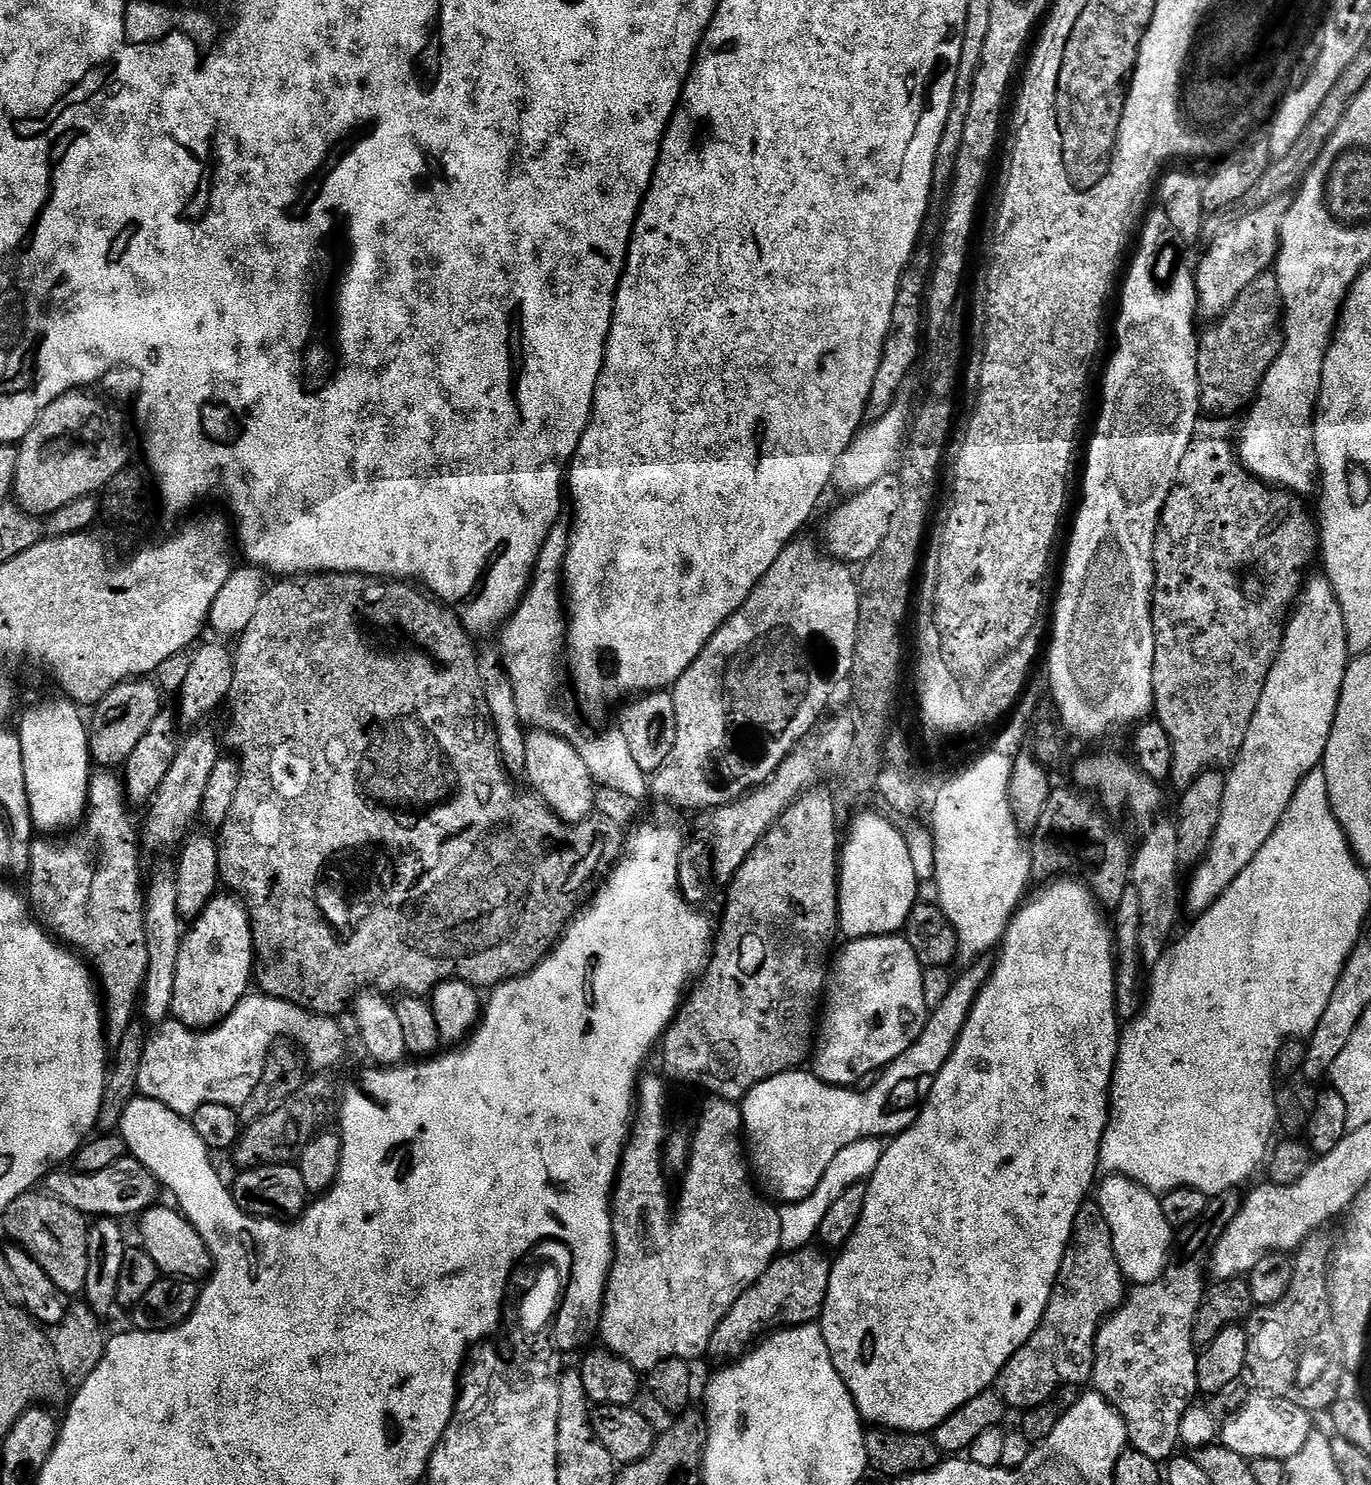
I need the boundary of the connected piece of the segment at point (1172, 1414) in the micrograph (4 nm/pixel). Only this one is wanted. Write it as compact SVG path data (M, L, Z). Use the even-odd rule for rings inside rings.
M1236 1190L1211 1197L1204 1217L1191 1229L1192 1240L1186 1241L1184 1248L1175 1249L1164 1274L1149 1284L1135 1285L1125 1295L1124 1303L1101 1323L1096 1334L1091 1387L1119 1410L1127 1428L1129 1445L1156 1463L1167 1461L1175 1455L1180 1444L1182 1418L1186 1410L1193 1407L1195 1400L1192 1399L1198 1396L1198 1352L1192 1339L1196 1315L1206 1291L1205 1250L1211 1249L1216 1239L1230 1226L1230 1222L1234 1222L1241 1203L1241 1193Z

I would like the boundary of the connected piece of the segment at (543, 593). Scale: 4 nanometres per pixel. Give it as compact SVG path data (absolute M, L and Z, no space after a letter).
M553 530L546 538L524 597L499 633L500 657L510 678L510 686L514 688L514 702L518 702L521 721L528 726L556 726L552 724L560 720L556 699L560 696L560 668L562 672L568 635L564 559L569 538L567 531L560 531Z

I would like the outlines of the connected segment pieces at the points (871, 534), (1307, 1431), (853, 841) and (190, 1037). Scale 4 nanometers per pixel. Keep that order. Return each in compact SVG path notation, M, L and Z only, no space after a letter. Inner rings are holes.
M889 474L883 480L874 482L874 486L845 499L848 500L845 504L838 505L824 524L823 547L827 555L849 566L860 566L869 560L885 541L886 534L889 533L888 524L892 524L896 508L901 508L903 483L896 474Z
M1257 1392L1249 1395L1239 1410L1231 1413L1223 1421L1218 1436L1223 1447L1234 1450L1234 1454L1242 1454L1251 1462L1262 1458L1274 1458L1287 1462L1313 1434L1313 1417L1302 1406L1290 1402L1286 1398L1278 1398L1274 1394Z
M864 810L852 820L838 857L840 865L840 932L848 938L899 933L918 902L918 881L903 831L885 816Z
M263 994L245 996L215 1028L187 1028L169 1018L144 1043L136 1091L185 1118L207 1104L236 1108L244 1103L246 1089L260 1079L272 1047L285 1038L299 1047L305 1061L316 1070L334 1067L344 1056L344 1032L336 1023L333 1017L317 1016L289 1000Z

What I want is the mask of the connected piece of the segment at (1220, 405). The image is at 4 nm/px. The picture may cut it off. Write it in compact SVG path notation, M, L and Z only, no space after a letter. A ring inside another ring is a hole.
M1275 271L1263 272L1246 290L1238 294L1238 298L1228 307L1228 311L1215 321L1216 324L1208 333L1199 337L1197 356L1198 382L1200 383L1200 407L1209 417L1232 418L1235 412L1243 413L1250 401L1260 389L1260 383L1270 370L1270 366L1278 358L1280 346L1284 343L1282 317L1284 303L1280 300L1278 278Z

